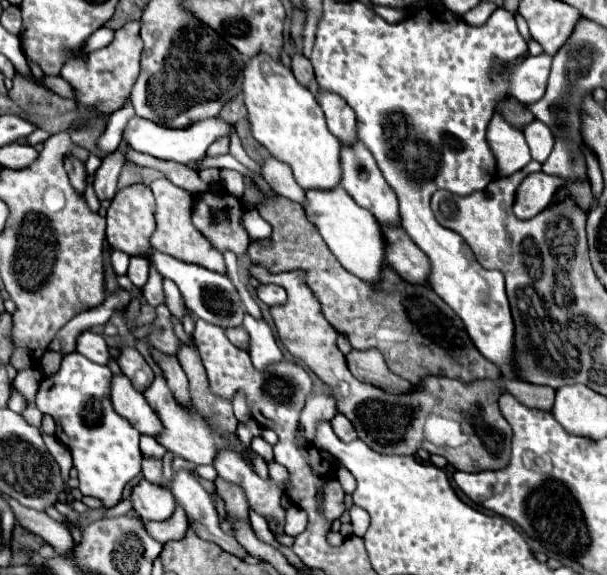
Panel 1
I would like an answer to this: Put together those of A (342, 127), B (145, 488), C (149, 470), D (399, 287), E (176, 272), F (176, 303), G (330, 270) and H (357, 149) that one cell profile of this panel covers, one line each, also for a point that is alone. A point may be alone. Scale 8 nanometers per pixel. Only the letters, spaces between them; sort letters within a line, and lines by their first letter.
A
B
C
D G
E
F
H

